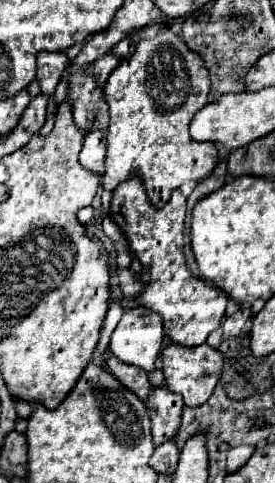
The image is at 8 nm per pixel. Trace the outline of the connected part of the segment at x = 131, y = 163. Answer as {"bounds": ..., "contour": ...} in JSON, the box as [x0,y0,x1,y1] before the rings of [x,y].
{"bounds":[101,30,217,206],"contour":[[[171,30],[157,34],[155,38],[141,40],[129,58],[123,58],[119,66],[109,74],[105,84],[105,100],[109,104],[109,130],[107,130],[107,154],[105,154],[105,174],[101,176],[101,186],[105,190],[115,190],[115,186],[131,176],[141,176],[147,186],[147,196],[153,206],[163,206],[171,190],[179,188],[183,182],[199,182],[209,176],[217,162],[217,148],[213,142],[197,142],[189,136],[189,120],[197,110],[207,104],[209,78],[207,68],[199,62],[199,54],[191,54],[181,36]]]}

